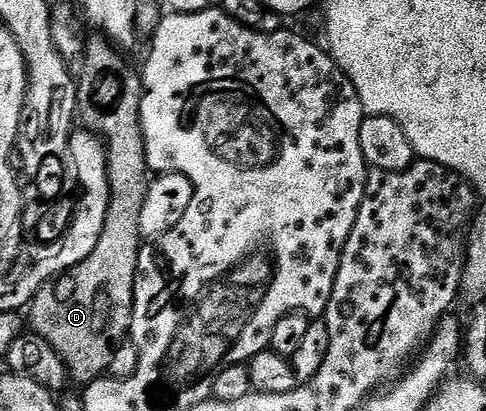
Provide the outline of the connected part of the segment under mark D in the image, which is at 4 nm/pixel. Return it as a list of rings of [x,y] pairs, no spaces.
[[[93,36],[85,43],[85,59],[79,71],[77,83],[77,112],[79,122],[84,129],[90,130],[105,143],[107,156],[107,176],[110,180],[110,204],[107,206],[107,218],[104,221],[102,236],[95,250],[78,266],[71,267],[65,273],[46,280],[33,295],[33,301],[27,306],[27,322],[32,333],[38,334],[59,356],[69,369],[69,377],[74,383],[88,384],[109,374],[111,360],[115,352],[130,337],[129,329],[133,323],[133,297],[137,283],[137,265],[143,253],[143,239],[139,228],[139,219],[143,217],[143,204],[147,201],[147,188],[151,181],[151,171],[147,164],[147,148],[141,127],[141,96],[143,78],[129,67],[122,51],[105,36]]]

